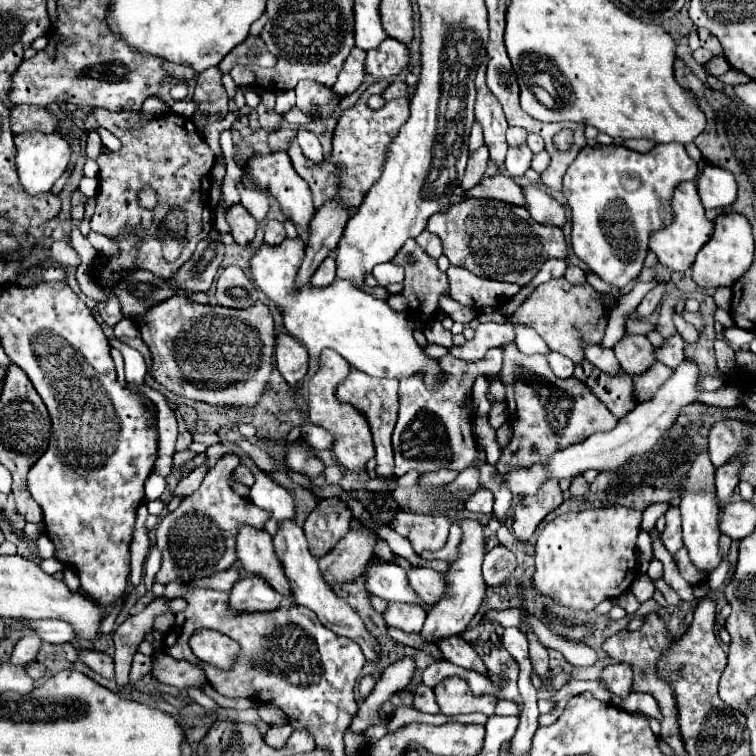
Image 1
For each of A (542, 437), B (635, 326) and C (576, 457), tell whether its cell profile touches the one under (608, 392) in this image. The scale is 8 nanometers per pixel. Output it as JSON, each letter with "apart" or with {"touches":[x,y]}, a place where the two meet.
{"A":{"touches":[596,395]},"B":"apart","C":{"touches":[628,412]}}

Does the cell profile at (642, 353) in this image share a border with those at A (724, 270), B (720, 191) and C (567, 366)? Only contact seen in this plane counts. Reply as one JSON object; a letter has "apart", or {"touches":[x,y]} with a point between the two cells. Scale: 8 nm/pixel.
{"A":"apart","B":"apart","C":"apart"}

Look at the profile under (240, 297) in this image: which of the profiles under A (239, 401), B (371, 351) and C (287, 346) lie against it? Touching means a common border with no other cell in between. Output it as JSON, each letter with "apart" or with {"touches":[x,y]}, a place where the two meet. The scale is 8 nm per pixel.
{"A":{"touches":[238,308]},"B":{"touches":[252,280]},"C":"apart"}

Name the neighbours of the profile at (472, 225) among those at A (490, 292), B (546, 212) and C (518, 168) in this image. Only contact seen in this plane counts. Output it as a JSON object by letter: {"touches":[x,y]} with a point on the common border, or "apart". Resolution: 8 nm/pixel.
{"A":{"touches":[485,277]},"B":{"touches":[540,222]},"C":"apart"}

